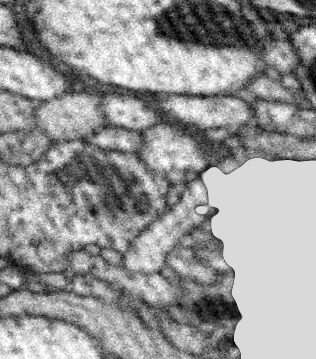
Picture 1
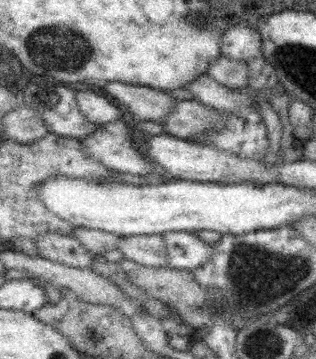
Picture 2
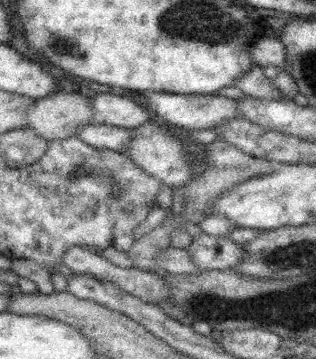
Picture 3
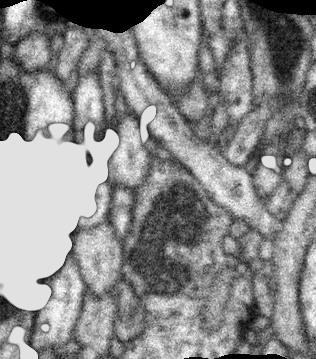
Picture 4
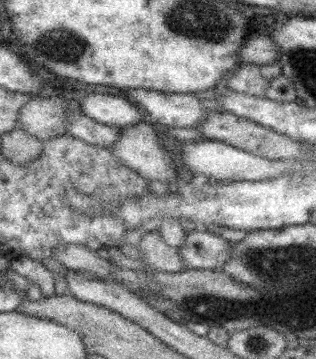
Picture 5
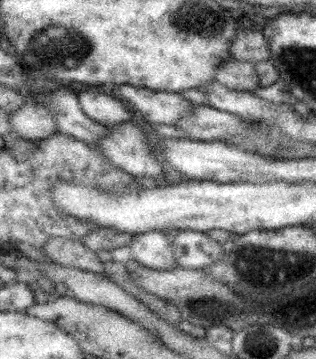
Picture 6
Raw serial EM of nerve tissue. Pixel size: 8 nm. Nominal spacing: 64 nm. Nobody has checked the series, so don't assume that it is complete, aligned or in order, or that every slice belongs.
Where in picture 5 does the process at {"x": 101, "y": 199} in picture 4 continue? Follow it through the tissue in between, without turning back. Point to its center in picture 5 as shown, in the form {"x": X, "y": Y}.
{"x": 114, "y": 112}

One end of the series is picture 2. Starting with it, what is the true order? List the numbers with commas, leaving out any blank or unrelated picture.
2, 6, 5, 3, 1, 4

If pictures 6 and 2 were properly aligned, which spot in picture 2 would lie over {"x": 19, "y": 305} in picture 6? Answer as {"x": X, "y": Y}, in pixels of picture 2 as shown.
{"x": 19, "y": 305}

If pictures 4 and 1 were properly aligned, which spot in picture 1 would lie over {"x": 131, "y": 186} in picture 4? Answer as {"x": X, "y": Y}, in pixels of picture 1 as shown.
{"x": 152, "y": 152}

